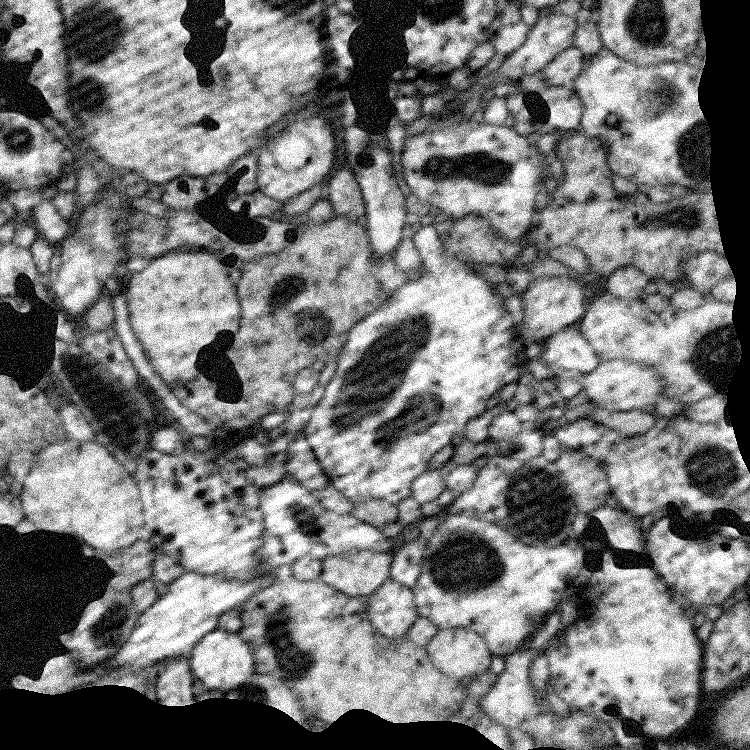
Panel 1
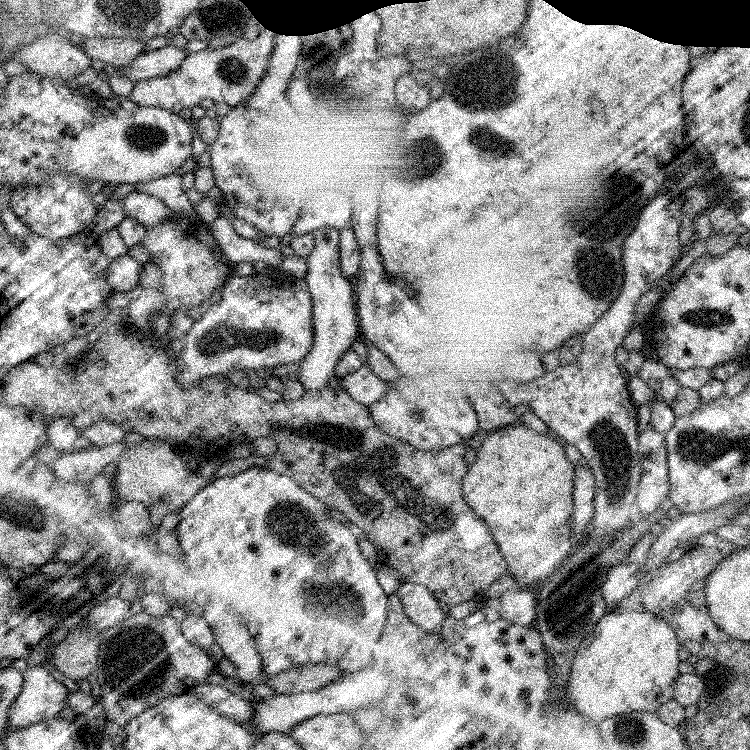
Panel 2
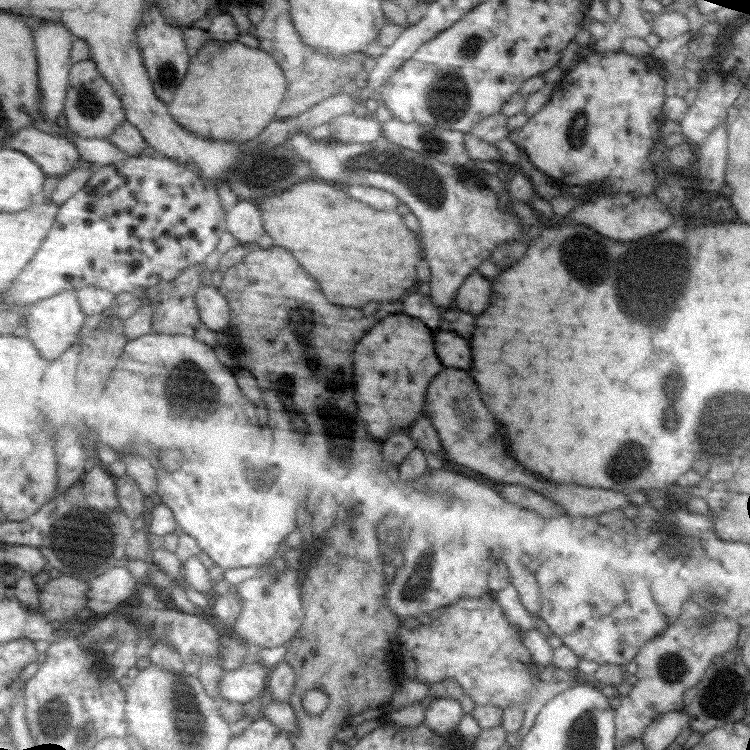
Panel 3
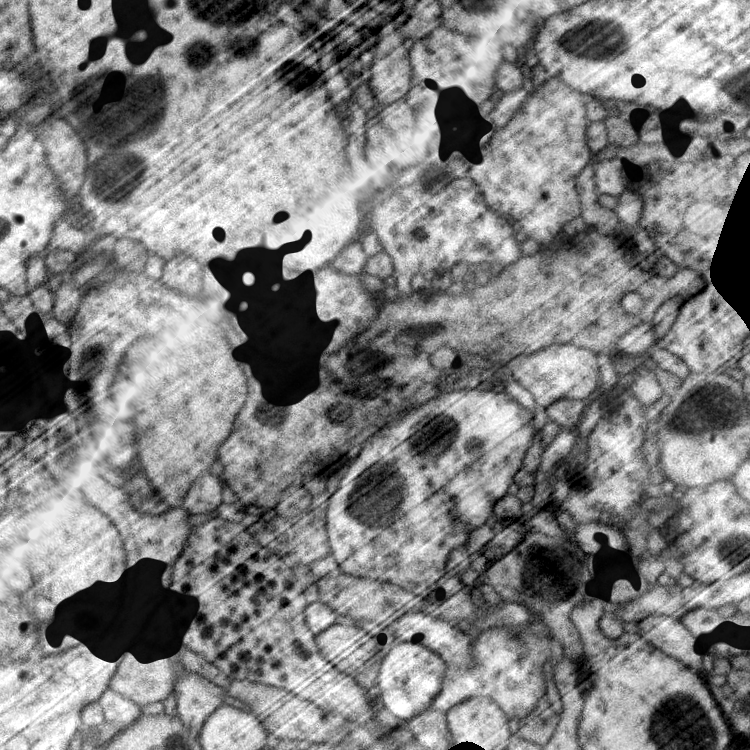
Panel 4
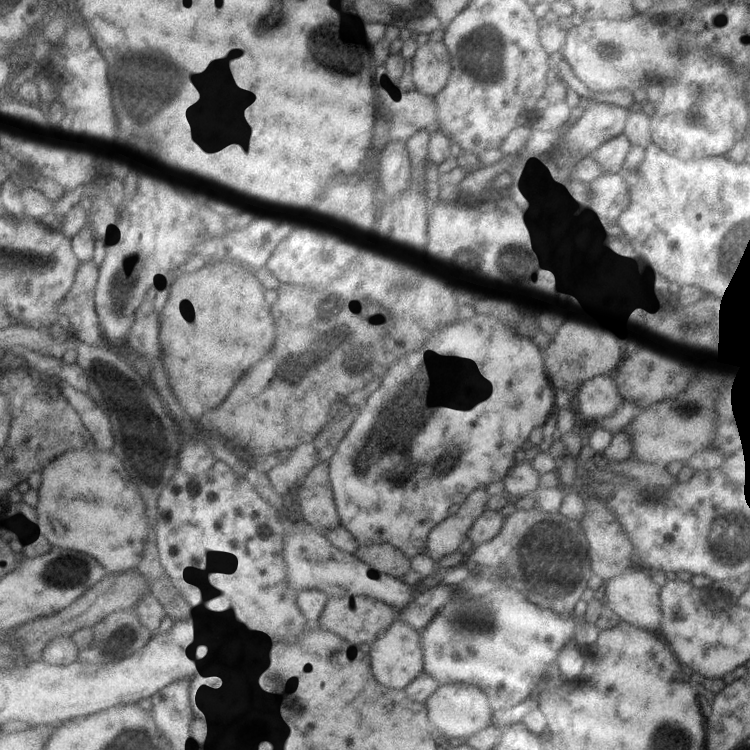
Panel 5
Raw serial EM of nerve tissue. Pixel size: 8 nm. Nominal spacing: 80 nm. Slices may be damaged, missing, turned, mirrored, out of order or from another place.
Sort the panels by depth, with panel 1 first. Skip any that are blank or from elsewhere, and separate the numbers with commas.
1, 5, 2, 3, 4

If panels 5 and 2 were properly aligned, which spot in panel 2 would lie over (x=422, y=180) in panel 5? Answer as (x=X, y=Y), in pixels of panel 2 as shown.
(x=319, y=272)

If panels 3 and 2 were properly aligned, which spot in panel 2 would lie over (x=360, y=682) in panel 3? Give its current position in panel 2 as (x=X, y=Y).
(x=116, y=361)

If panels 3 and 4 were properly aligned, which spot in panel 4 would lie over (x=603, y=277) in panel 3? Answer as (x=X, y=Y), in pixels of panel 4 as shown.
(x=124, y=158)

